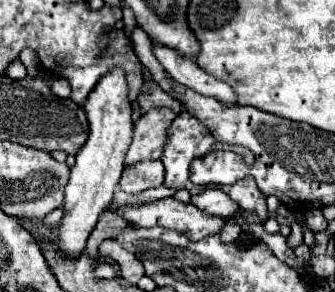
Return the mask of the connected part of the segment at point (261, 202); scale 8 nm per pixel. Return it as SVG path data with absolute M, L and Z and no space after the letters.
M245 177L237 181L235 185L215 185L221 191L225 191L235 203L239 203L241 209L255 209L257 215L265 221L267 219L267 205L265 205L265 195L259 191L257 183L253 177Z

